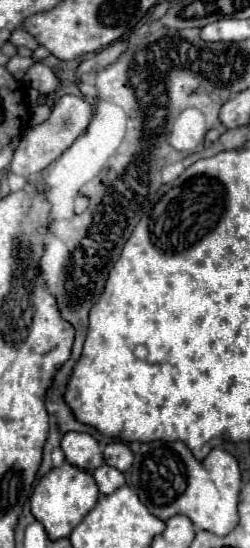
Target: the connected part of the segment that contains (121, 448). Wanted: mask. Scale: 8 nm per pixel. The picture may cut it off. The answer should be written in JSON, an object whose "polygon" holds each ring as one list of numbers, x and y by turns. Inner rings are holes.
{"polygon":[[112,441,104,447,104,461,110,465,110,467,116,467,120,471,126,471,130,469,134,457,132,457,132,451,126,443,122,441]]}

